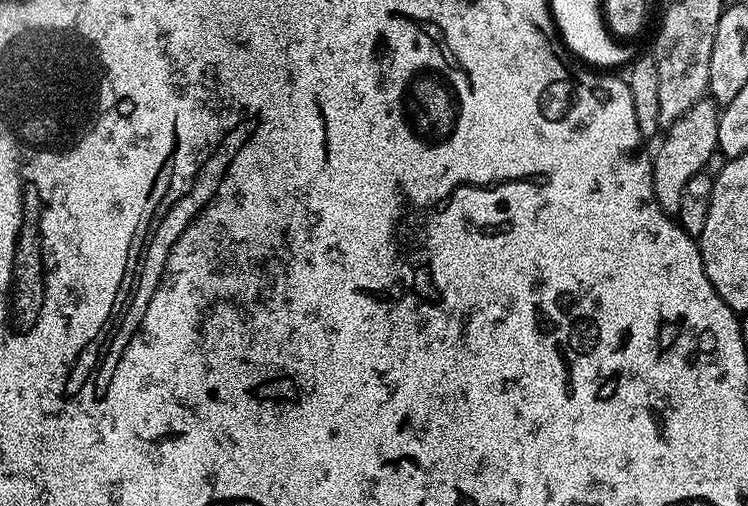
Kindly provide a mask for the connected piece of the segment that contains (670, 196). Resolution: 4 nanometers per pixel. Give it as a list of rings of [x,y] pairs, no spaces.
[[[705,98],[699,100],[690,110],[686,110],[686,114],[682,114],[682,118],[667,125],[668,137],[661,142],[656,156],[651,157],[654,194],[664,212],[676,213],[682,202],[682,190],[686,190],[686,182],[690,182],[690,178],[694,178],[694,174],[705,171],[710,154],[718,151],[716,143],[718,142],[720,114],[721,109],[716,101]]]

